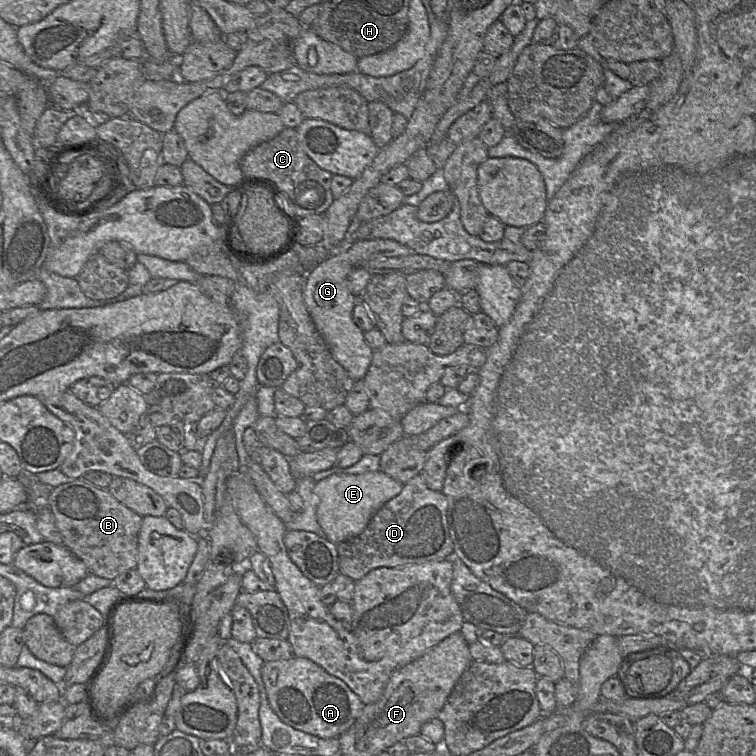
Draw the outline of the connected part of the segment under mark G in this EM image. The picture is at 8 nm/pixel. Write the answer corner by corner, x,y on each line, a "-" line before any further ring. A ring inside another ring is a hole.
391,239
360,240
347,251
333,255
316,265
306,274
304,299
318,330
326,340
334,358
355,381
363,380
370,367
373,350
365,340
364,332
355,324
353,309
360,297
354,296
348,288
350,272
362,263
381,257
417,254
408,246

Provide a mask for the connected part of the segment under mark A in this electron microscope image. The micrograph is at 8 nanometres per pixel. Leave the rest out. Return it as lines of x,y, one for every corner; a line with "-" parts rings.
293,656
264,662
261,675
271,708
279,719
294,729
319,738
339,738
355,722
364,706
345,682
308,658

